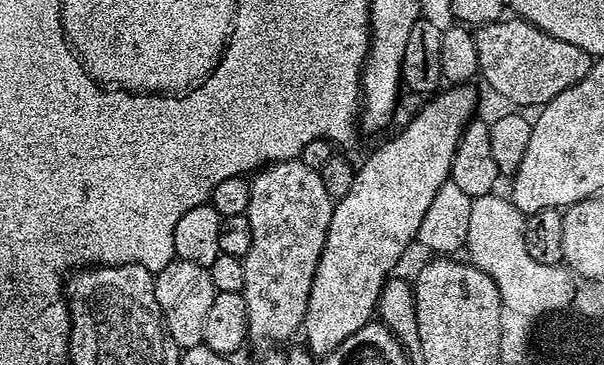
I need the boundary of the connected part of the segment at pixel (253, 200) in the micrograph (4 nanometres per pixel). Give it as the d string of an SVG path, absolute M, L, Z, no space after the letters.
M300 159L291 161L279 161L270 164L268 167L262 168L249 181L250 187L250 205L247 212L249 222L251 223L251 251L247 251L244 257L245 263L245 302L247 303L247 311L249 312L249 335L248 340L252 341L285 341L293 332L302 328L305 320L305 312L307 311L307 303L311 295L311 283L315 279L315 271L317 264L321 258L321 252L325 246L327 239L327 231L331 227L331 215L333 214L333 207L335 199L327 193L323 187L323 180L321 180L318 170L307 167Z

